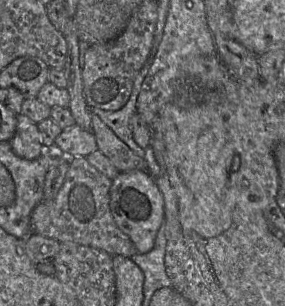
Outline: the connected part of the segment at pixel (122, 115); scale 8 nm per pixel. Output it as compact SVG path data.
M152 51L150 58L145 63L134 81L133 89L127 103L120 110L105 111L99 108L90 108L92 112L96 114L121 141L123 141L137 156L141 158L144 157L145 152L144 149L142 149L133 139L132 131L130 129L130 119L137 113L136 104L138 95L151 61Z

